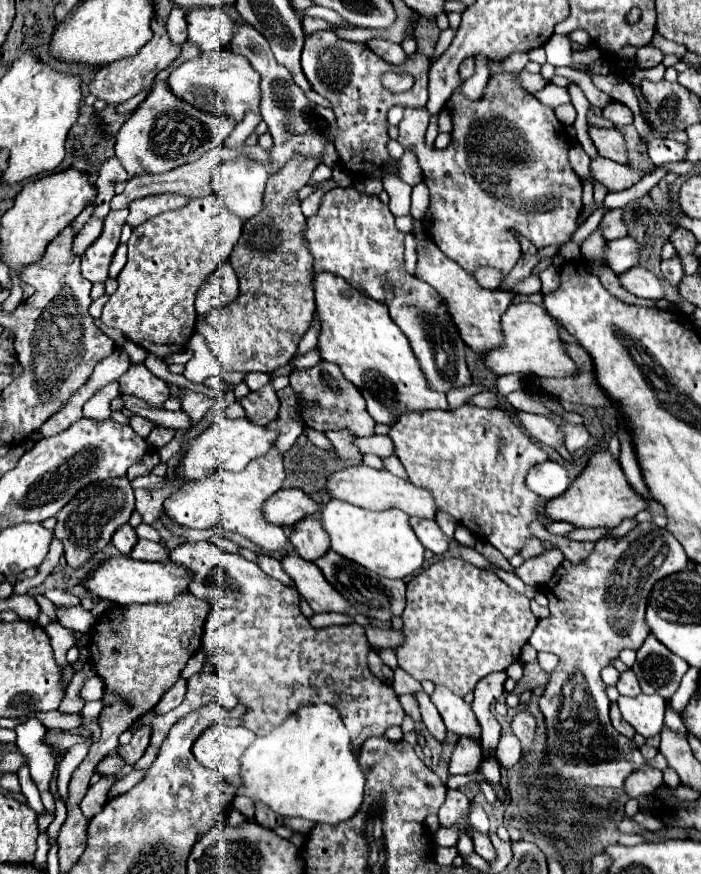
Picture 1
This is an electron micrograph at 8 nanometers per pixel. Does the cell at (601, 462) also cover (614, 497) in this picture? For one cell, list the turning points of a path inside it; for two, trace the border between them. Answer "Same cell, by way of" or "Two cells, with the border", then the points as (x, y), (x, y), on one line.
Same cell, by way of (607, 479)

